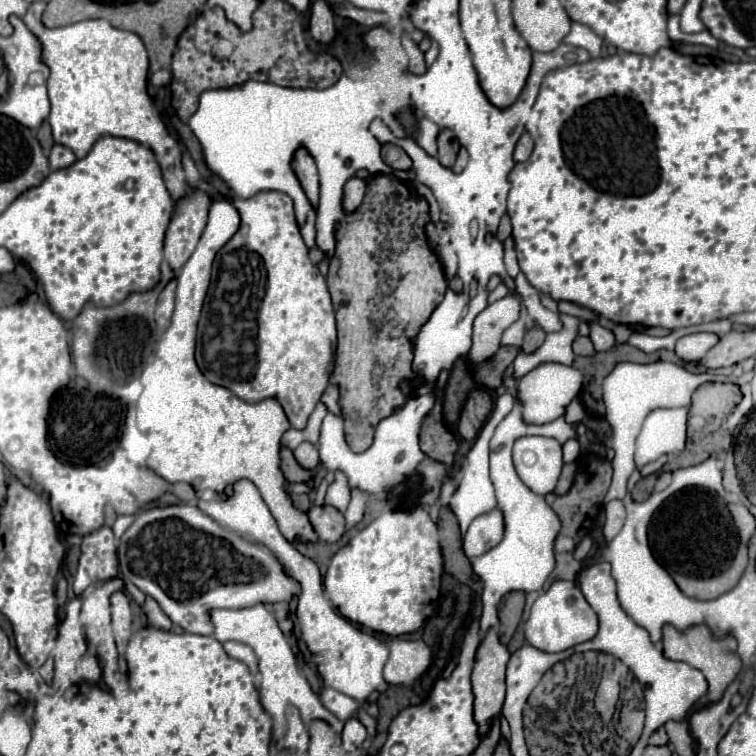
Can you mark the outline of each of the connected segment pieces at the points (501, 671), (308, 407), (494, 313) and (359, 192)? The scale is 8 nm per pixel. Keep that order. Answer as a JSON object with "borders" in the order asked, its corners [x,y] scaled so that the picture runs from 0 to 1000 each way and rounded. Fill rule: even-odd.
{"borders":[[[[647,832],[636,848],[628,869],[628,885],[623,890],[628,917],[628,954],[634,970],[642,972],[649,962],[649,951],[663,943],[668,927],[668,885],[676,864],[660,851],[655,832]]],[[[345,253],[329,263],[311,263],[284,255],[284,263],[300,263],[311,271],[319,284],[319,300],[287,332],[282,345],[279,377],[261,435],[261,483],[279,507],[300,512],[321,530],[340,533],[356,525],[366,528],[377,541],[385,565],[401,565],[435,509],[435,493],[443,475],[446,433],[430,366],[409,343],[382,258]]],[[[671,390],[655,398],[655,406],[642,406],[626,430],[626,456],[618,467],[623,485],[631,488],[639,478],[652,472],[661,460],[665,438],[688,418],[689,401],[684,393]]],[[[464,234],[456,242],[456,250],[454,250],[454,279],[456,282],[467,282],[475,274],[475,269],[483,258],[483,247],[485,247],[483,239],[475,234]]]]}

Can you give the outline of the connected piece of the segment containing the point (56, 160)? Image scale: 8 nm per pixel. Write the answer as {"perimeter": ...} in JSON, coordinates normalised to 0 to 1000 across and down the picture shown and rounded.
{"perimeter":[[[70,192],[67,202],[65,202],[65,218],[67,218],[67,226],[75,226],[75,224],[86,224],[91,218],[99,216],[99,205],[94,197],[83,194],[83,192]]]}

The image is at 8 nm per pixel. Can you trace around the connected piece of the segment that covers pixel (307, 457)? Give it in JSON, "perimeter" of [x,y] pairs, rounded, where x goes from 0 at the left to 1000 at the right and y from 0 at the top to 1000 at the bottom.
{"perimeter":[[[390,594],[388,602],[390,602],[393,612],[396,612],[401,620],[414,623],[414,620],[422,615],[422,599],[419,599],[419,594]]]}

